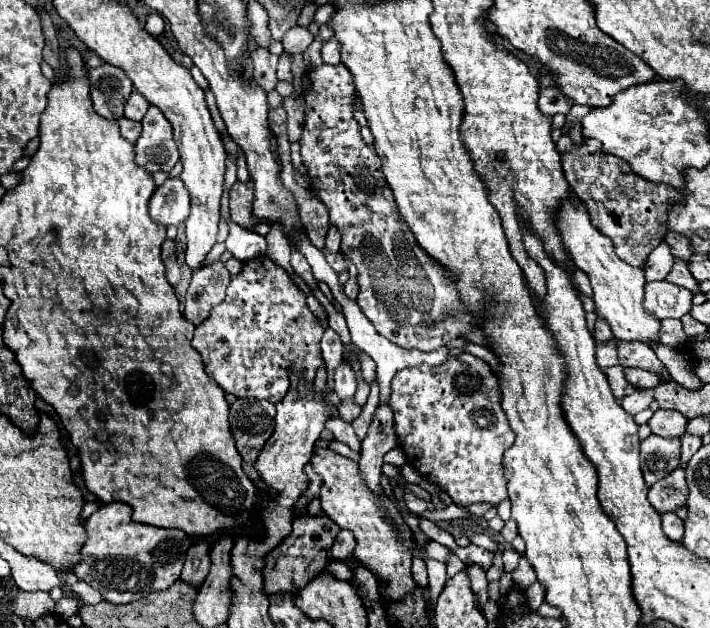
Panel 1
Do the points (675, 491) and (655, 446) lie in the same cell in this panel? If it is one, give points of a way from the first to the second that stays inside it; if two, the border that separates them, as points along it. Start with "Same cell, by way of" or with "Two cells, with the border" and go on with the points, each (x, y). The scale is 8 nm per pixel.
Two cells, with the border (649, 487), (663, 480), (670, 472), (681, 466)

